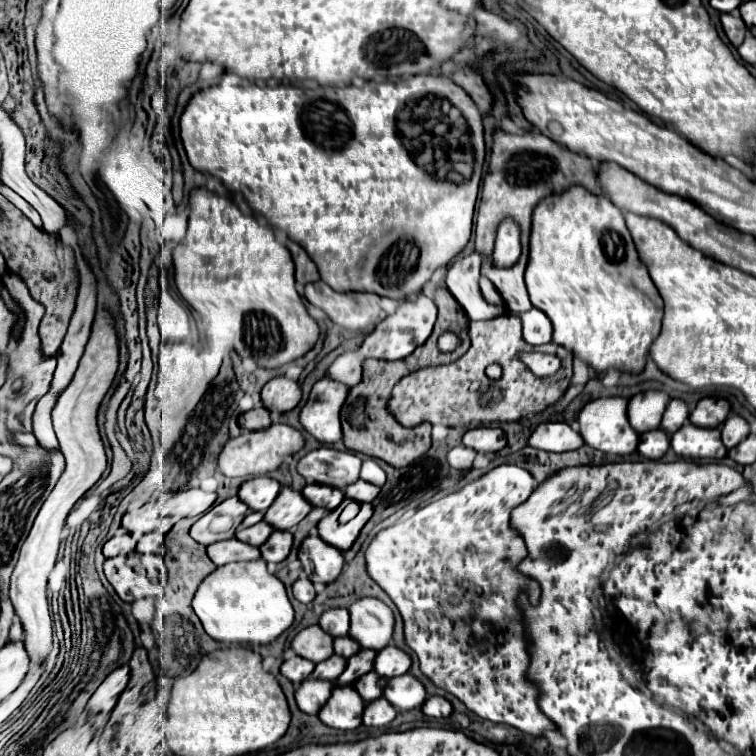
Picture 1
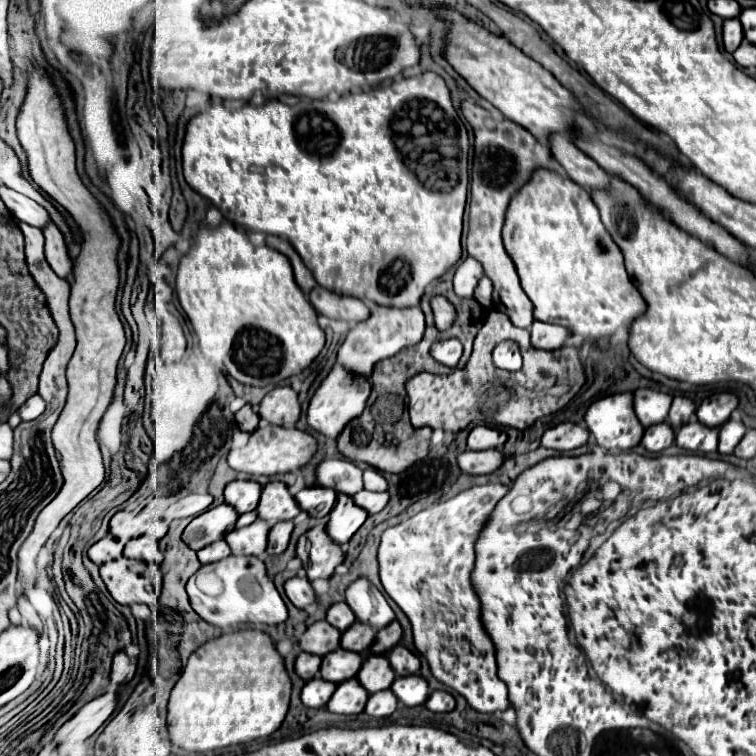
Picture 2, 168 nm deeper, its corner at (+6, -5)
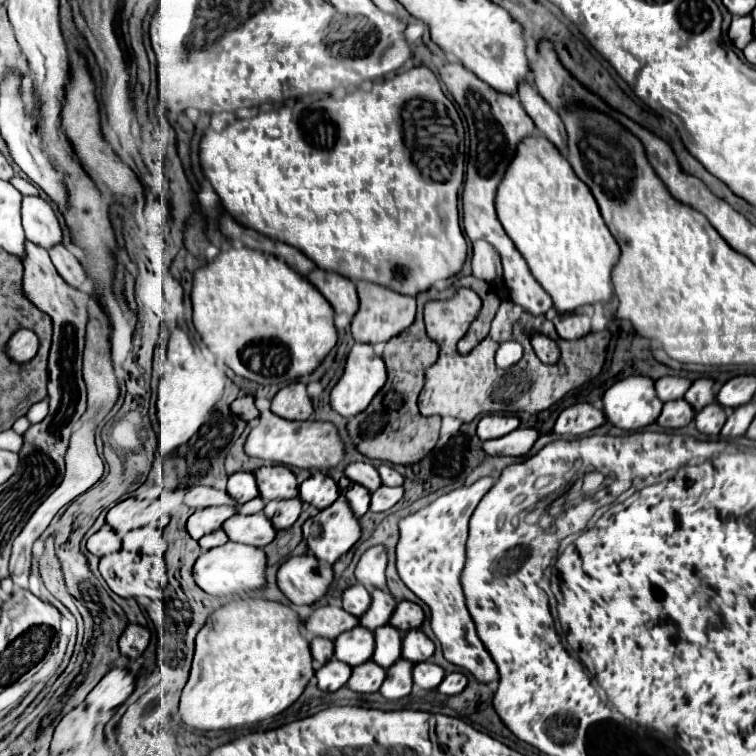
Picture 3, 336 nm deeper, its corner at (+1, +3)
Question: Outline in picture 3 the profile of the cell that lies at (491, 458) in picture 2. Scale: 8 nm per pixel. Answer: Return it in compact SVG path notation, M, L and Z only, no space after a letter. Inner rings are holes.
M518 428L502 438L496 440L486 440L482 442L482 450L488 456L524 456L532 448L532 444L538 440L538 430L532 428Z

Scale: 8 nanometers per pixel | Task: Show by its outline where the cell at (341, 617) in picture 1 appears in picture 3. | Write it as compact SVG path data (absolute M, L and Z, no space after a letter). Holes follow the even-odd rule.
M356 584L356 586L350 586L350 588L344 590L344 594L342 594L342 608L348 614L360 618L364 614L364 610L370 606L370 600L372 598L366 592L366 588L362 588L360 584Z

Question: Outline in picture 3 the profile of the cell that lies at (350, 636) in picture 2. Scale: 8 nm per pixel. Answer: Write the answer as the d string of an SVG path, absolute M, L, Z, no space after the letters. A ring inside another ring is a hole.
M374 592L374 594L372 594L372 604L370 604L370 608L368 608L366 614L360 618L362 628L374 632L376 628L384 626L384 624L390 620L394 608L396 608L396 602L392 600L392 596L390 596L388 592Z

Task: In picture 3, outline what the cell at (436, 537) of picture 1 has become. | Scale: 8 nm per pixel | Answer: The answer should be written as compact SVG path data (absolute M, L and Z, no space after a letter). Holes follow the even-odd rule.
M486 476L472 486L456 488L430 506L400 520L400 540L396 544L396 570L400 580L430 608L430 626L442 644L444 658L454 666L468 670L478 682L490 684L500 680L498 668L476 634L476 626L466 608L466 598L460 584L460 574L466 564L466 540L468 540L468 520L484 498L484 494L494 486L494 478Z

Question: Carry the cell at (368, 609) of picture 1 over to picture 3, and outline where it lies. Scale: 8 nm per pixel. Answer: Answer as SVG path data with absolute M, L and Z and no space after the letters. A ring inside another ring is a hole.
M372 546L362 554L354 574L356 574L356 580L368 592L374 592L374 590L388 588L384 570L386 570L386 550L384 550L384 546Z

